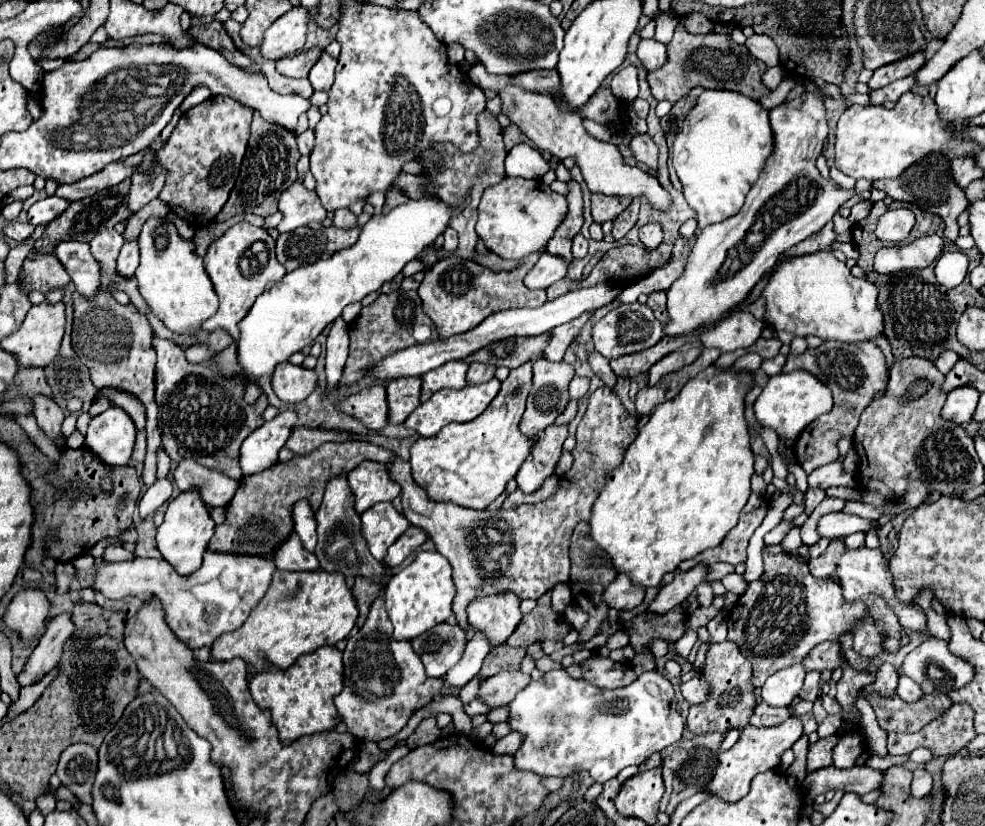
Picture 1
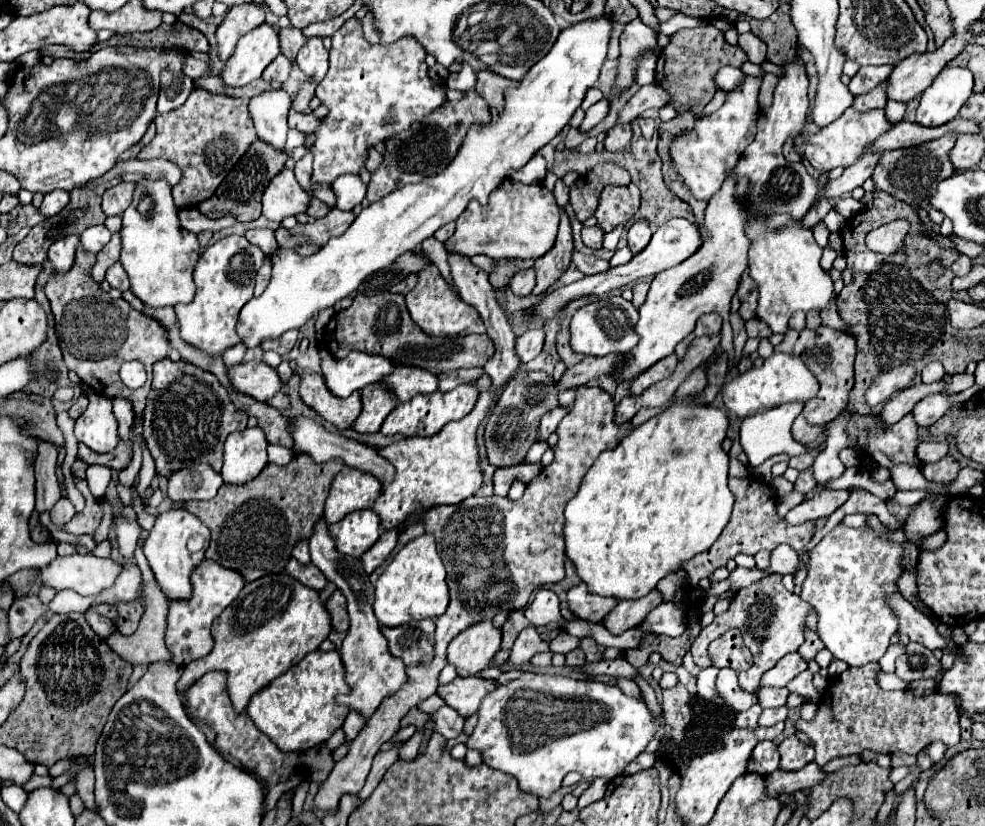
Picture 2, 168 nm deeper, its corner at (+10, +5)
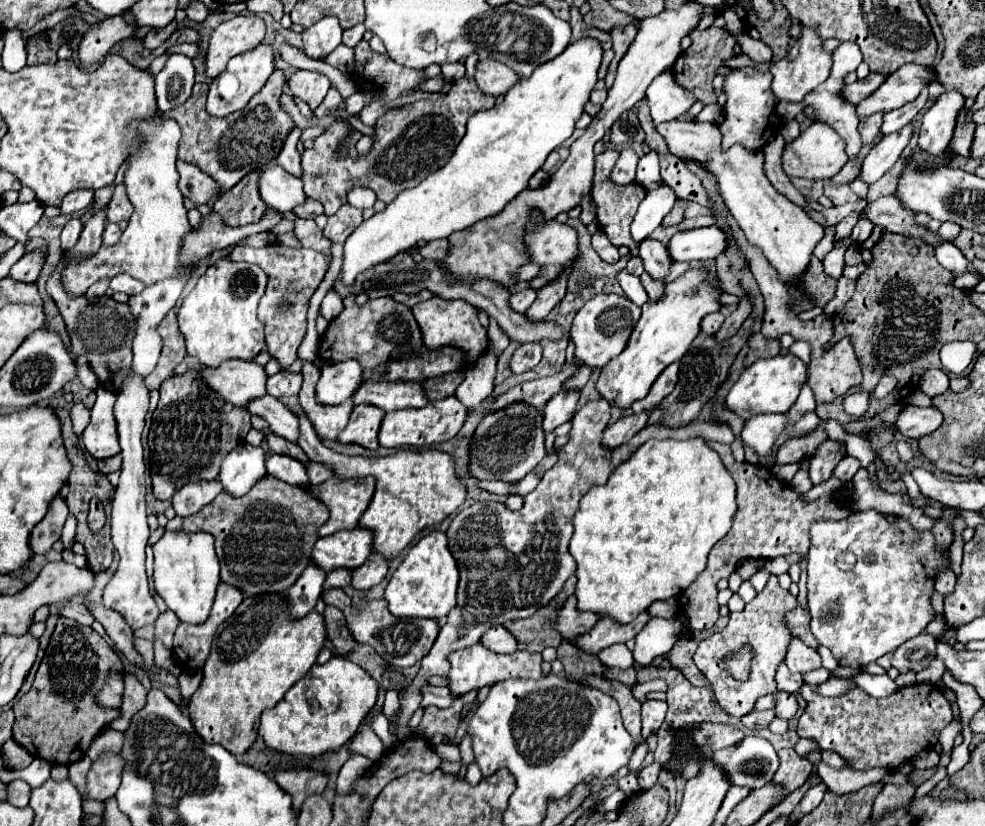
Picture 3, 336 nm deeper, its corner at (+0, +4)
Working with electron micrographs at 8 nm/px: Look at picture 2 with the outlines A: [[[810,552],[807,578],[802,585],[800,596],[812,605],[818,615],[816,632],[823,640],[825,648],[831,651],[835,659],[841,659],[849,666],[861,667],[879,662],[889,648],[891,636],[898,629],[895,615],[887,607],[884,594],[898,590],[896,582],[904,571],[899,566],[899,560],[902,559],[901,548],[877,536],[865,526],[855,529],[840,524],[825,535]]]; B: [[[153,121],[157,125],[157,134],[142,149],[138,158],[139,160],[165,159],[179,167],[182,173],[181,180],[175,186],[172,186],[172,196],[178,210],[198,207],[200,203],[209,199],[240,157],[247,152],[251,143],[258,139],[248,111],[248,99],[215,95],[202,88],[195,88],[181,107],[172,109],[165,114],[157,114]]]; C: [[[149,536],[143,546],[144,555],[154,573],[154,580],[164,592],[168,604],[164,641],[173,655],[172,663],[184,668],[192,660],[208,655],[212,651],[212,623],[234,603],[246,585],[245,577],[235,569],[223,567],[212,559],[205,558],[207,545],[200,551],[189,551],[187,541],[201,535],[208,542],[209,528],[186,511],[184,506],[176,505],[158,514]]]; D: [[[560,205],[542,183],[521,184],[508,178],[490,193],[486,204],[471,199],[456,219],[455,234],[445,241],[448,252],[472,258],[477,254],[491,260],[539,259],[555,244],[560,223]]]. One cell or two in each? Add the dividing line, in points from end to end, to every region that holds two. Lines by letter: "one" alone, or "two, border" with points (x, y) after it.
A: one
B: one
C: two, border (204, 557), (190, 572), (191, 593), (189, 596), (187, 598), (166, 598)
D: one

